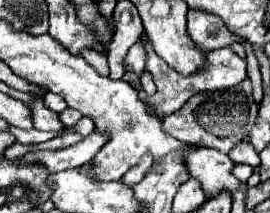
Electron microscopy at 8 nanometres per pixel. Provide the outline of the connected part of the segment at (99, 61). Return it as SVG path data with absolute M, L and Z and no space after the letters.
M86 49L86 51L82 51L82 57L84 57L90 65L94 65L94 69L98 69L98 73L106 75L106 55L104 55L104 53Z

